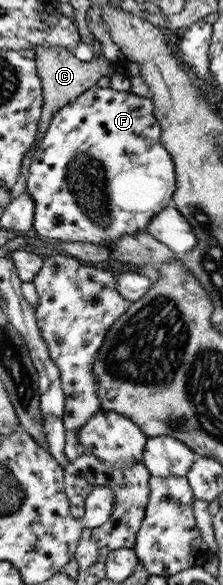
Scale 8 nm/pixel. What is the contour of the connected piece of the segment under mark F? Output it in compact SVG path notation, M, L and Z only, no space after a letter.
M91 87L85 93L82 93L75 101L70 101L67 105L61 106L51 118L49 122L49 127L37 148L37 151L33 154L33 159L31 160L31 164L29 166L29 178L26 181L26 192L29 194L29 197L33 198L34 204L34 221L33 221L33 236L37 239L41 239L43 241L84 241L85 243L94 243L95 245L101 245L103 247L107 247L108 249L113 249L117 240L120 240L121 236L133 235L139 232L142 232L149 226L149 222L154 217L155 214L159 213L165 206L170 205L172 203L173 192L176 190L176 175L173 160L171 159L171 154L165 149L165 146L161 143L160 137L162 136L162 129L157 121L157 118L153 115L153 100L150 96L141 97L133 94L132 92L125 91L115 91L115 89L111 88L101 88L101 87Z

